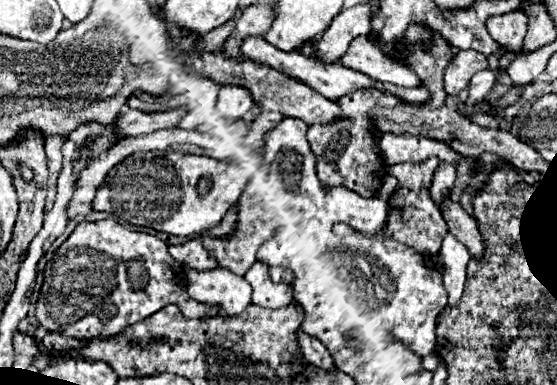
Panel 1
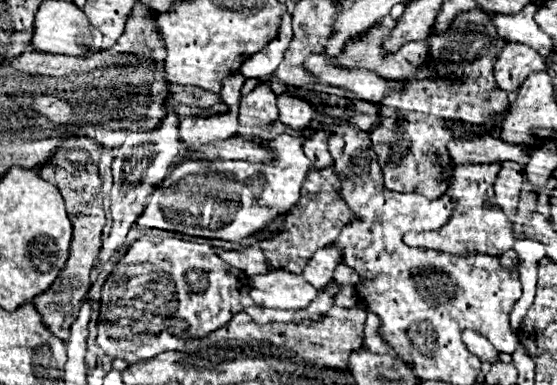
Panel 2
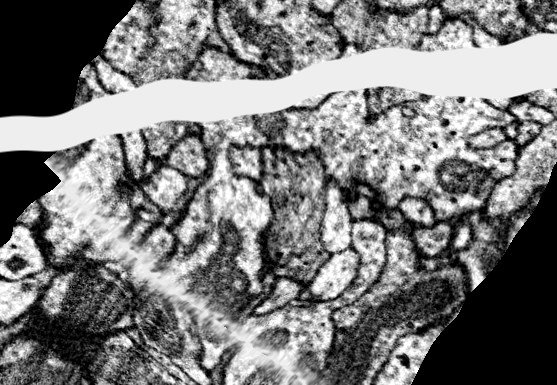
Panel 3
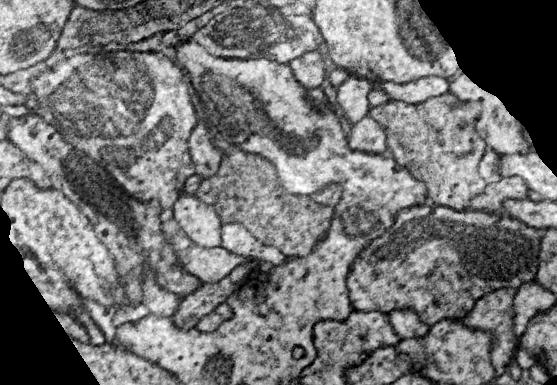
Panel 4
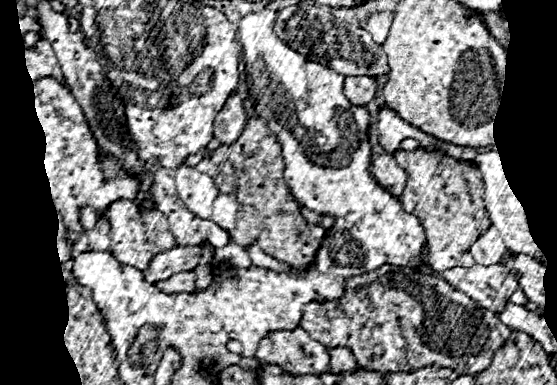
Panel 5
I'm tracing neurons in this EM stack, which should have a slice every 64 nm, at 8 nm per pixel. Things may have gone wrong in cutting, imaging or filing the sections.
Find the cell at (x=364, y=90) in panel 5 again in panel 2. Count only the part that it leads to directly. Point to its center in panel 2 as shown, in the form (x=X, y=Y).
(x=196, y=131)

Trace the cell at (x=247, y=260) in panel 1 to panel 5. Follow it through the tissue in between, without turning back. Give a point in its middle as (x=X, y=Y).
(x=251, y=168)

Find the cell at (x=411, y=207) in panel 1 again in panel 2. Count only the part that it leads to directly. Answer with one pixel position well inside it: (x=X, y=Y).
(x=477, y=228)

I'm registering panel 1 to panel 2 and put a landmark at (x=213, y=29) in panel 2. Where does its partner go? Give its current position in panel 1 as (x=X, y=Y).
(x=163, y=4)

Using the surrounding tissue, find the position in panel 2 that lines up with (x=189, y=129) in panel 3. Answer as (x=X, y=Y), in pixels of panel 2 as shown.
(x=315, y=90)

